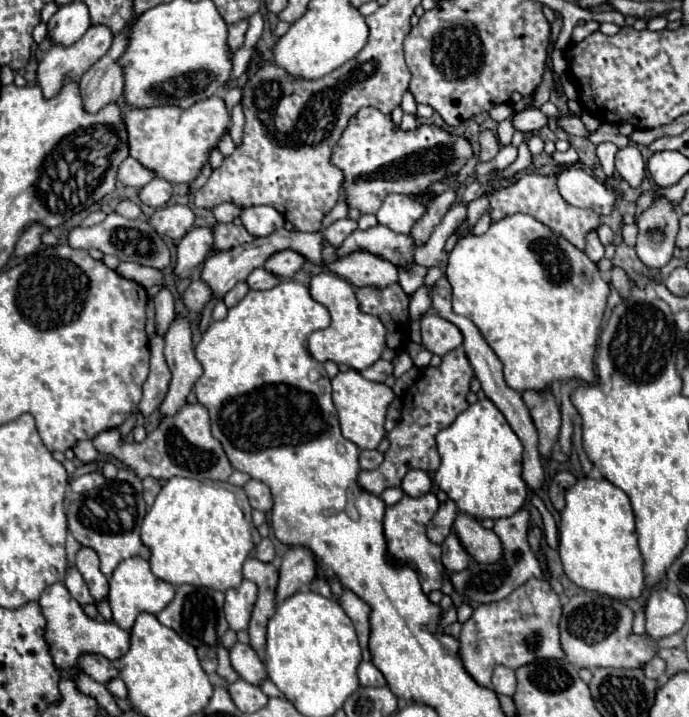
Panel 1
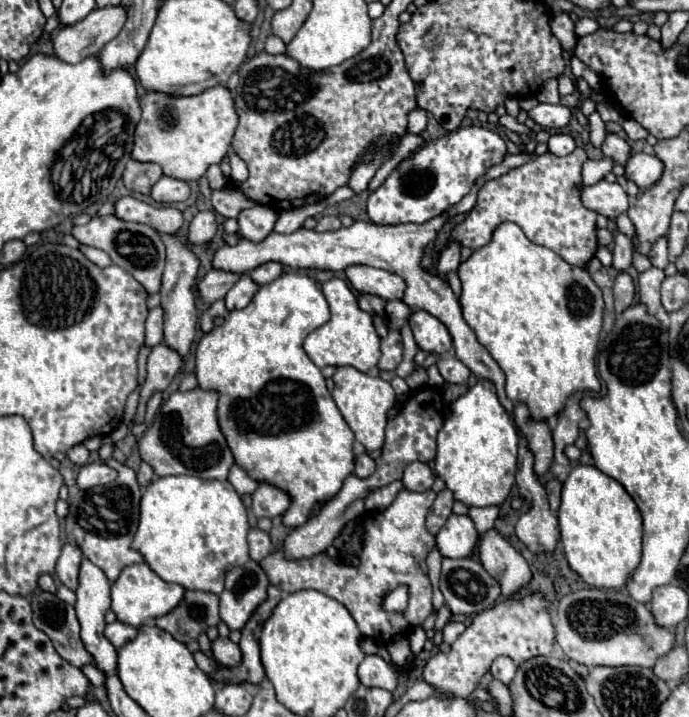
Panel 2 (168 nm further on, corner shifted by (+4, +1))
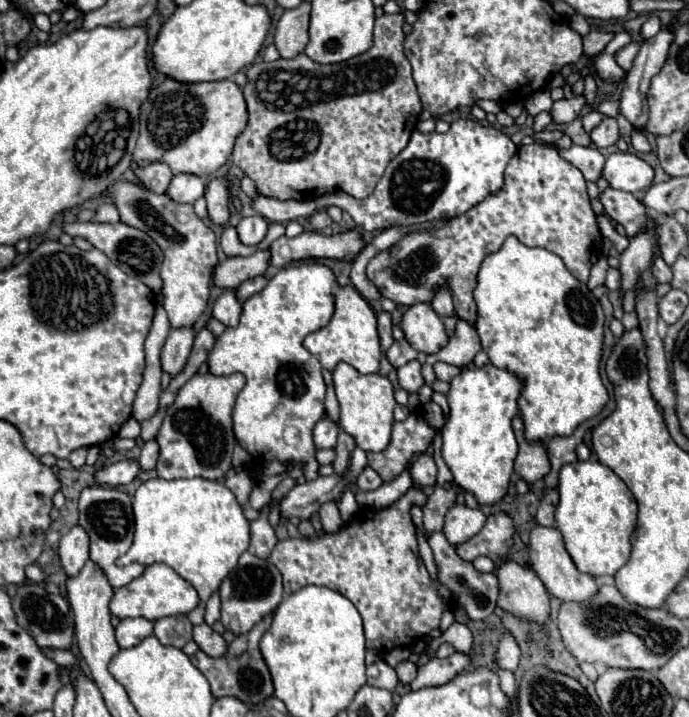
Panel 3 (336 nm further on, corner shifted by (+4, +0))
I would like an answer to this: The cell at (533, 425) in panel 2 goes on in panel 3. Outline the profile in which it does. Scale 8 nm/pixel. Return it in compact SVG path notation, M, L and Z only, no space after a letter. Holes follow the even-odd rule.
M520 416L512 420L512 428L518 440L518 458L514 464L514 472L526 484L534 484L536 480L542 480L550 472L548 454L540 442L528 442L524 438L524 422Z

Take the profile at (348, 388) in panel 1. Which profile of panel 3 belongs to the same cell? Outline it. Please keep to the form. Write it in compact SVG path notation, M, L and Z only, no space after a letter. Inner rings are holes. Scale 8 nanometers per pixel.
M346 362L336 366L334 374L334 388L340 402L340 428L356 440L356 446L366 452L382 452L390 444L392 434L392 410L396 406L394 400L394 386L382 374L360 374Z

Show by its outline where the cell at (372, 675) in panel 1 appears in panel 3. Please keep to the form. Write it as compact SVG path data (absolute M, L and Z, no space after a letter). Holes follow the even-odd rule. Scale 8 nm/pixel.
M378 660L372 666L368 666L366 674L368 674L368 684L376 686L376 688L384 688L384 690L392 692L398 684L396 670L392 666L388 666L384 660Z

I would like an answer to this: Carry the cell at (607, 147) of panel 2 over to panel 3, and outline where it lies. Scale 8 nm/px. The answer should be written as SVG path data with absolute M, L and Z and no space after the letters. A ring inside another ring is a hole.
M602 118L602 122L590 132L590 138L594 142L596 148L606 148L610 144L614 144L618 140L620 132L618 132L618 124L616 124L616 118Z

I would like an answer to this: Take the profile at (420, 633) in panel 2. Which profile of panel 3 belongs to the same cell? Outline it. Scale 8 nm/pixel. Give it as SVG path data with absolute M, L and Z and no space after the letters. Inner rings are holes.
M404 660L396 666L396 674L398 674L398 680L404 682L404 684L410 684L414 678L416 678L416 664Z

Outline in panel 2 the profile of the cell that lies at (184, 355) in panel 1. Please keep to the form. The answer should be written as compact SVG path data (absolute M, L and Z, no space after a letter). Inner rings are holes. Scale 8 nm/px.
M162 235L164 243L166 243L166 269L162 275L162 309L164 309L164 345L170 347L172 351L176 351L180 357L186 357L190 351L190 345L194 341L196 335L196 305L194 305L194 293L192 293L192 285L196 281L196 273L198 273L198 259L194 257L194 253L190 251L190 247L186 243L182 243L176 235Z

